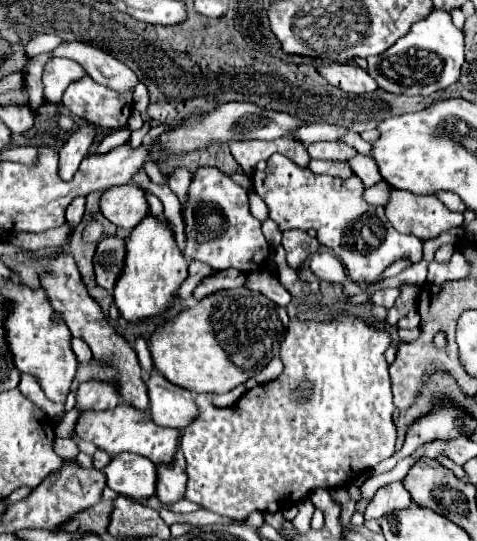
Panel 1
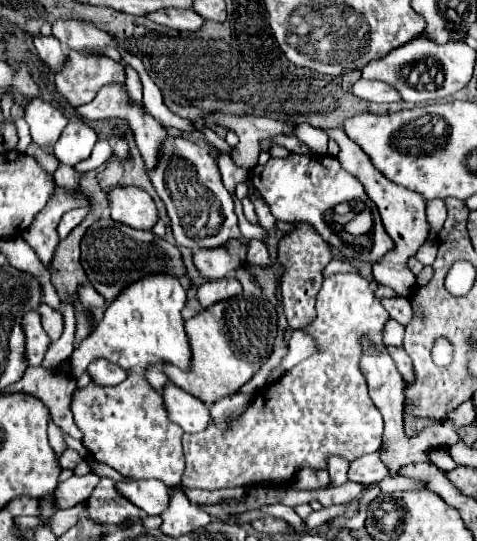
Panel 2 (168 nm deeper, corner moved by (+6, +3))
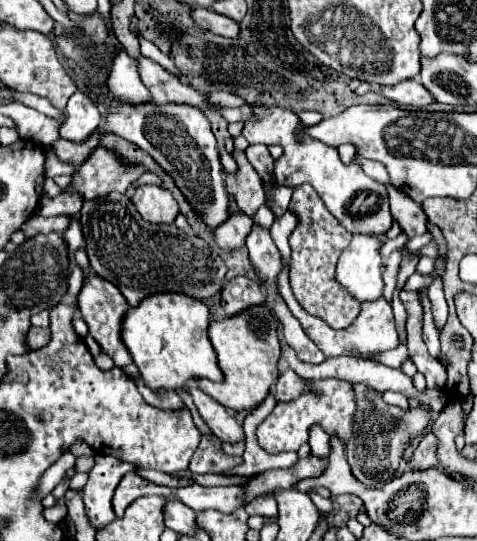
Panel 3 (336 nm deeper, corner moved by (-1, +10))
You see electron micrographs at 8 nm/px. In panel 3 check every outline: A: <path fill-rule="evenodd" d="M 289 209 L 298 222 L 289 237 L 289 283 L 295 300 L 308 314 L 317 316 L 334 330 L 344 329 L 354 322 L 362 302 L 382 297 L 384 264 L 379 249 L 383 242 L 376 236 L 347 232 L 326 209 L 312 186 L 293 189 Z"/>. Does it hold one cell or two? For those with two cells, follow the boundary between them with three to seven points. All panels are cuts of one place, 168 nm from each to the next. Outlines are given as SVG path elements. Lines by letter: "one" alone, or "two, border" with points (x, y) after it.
A: two, border (353, 235), (338, 256), (334, 270), (334, 280), (360, 303)

